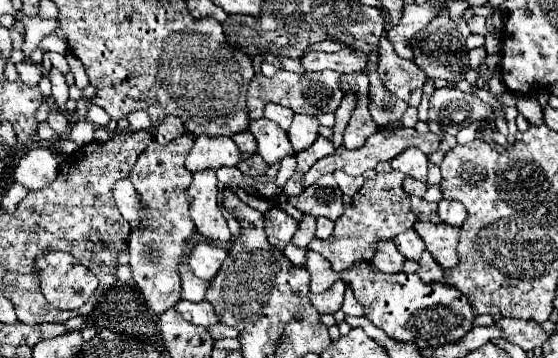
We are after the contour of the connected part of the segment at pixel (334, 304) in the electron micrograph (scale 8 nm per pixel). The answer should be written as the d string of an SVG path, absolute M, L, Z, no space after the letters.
M335 283L333 287L329 287L325 293L321 295L315 295L311 293L309 299L313 303L313 307L319 311L319 313L335 313L343 307L343 293L345 293L345 283Z

